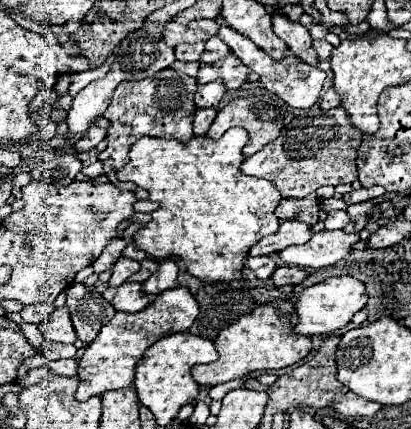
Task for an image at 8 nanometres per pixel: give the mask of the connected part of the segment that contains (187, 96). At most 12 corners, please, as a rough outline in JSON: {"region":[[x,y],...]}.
{"region":[[171,67],[123,81],[111,121],[105,173],[127,165],[127,137],[187,141],[197,79]]}

